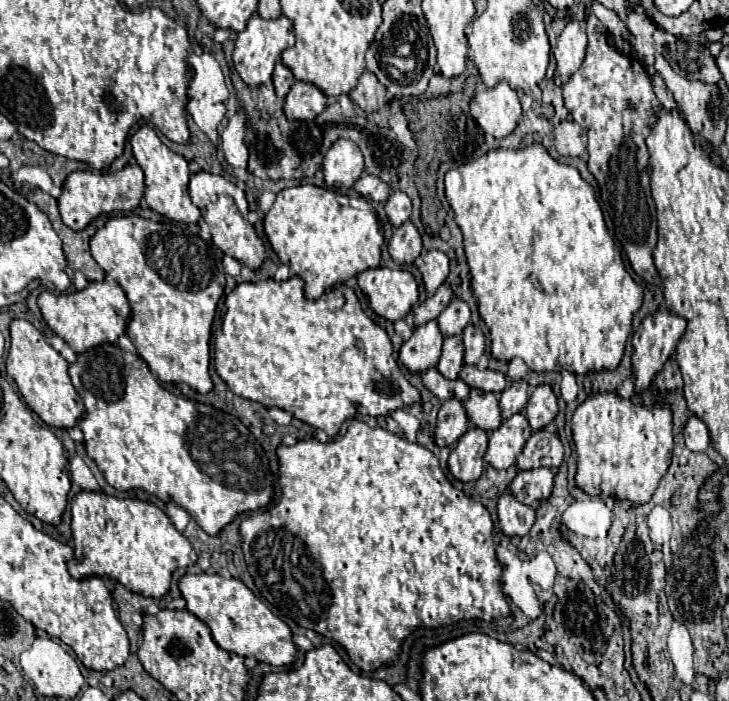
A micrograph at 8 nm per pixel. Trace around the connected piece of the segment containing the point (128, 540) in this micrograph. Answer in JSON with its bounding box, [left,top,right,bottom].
[68,490,196,598]

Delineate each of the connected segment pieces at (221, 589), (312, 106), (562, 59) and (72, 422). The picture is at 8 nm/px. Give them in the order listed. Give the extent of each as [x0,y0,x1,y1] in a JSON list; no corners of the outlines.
[[178,572,296,666],[284,82,326,120],[554,20,586,86],[6,318,84,428]]

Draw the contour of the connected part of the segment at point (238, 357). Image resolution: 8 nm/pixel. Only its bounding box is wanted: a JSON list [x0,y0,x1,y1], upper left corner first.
[214,276,420,436]

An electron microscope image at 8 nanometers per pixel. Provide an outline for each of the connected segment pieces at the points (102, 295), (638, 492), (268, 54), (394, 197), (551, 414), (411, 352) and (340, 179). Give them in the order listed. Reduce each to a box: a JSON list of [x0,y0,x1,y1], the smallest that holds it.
[[38,280,130,352],[572,394,672,506],[234,14,294,86],[384,192,412,228],[526,384,558,432],[398,322,444,374],[322,140,364,192]]

